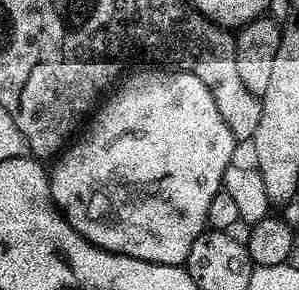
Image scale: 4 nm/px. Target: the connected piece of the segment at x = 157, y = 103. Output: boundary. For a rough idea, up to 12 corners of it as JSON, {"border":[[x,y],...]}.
{"border":[[129,73],[51,163],[103,250],[184,266],[238,140],[210,88]]}

